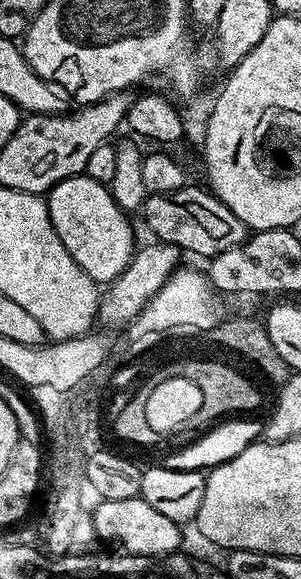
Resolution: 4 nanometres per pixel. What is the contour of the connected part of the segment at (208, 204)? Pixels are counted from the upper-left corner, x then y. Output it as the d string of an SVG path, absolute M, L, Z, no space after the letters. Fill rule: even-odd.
M185 187L174 191L171 195L154 193L144 200L142 216L146 224L152 228L151 236L158 241L176 245L185 254L197 253L200 257L211 259L231 248L238 248L250 236L248 226L217 199L215 193L204 189Z

